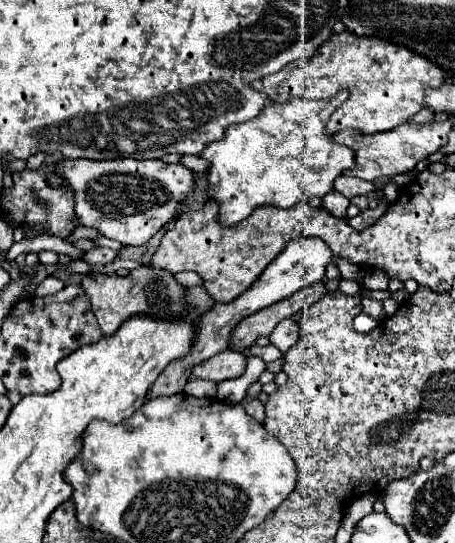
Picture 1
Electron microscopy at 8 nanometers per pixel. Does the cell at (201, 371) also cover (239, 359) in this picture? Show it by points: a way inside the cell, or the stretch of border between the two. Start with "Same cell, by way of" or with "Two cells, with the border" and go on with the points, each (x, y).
Same cell, by way of (220, 362)

